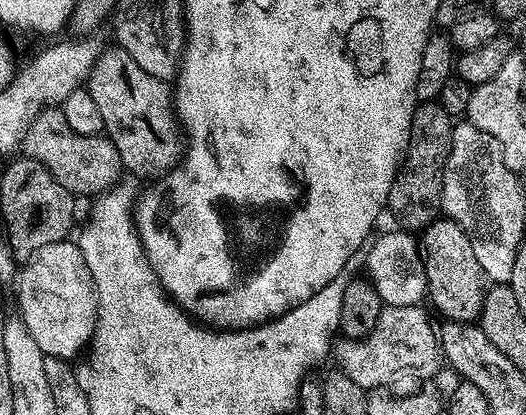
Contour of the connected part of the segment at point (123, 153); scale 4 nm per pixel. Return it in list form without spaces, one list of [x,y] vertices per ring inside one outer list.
[[[118,48],[103,50],[91,70],[85,88],[93,96],[93,101],[97,103],[97,109],[101,112],[103,134],[111,141],[113,148],[117,148],[124,171],[128,175],[136,174],[139,178],[147,178],[146,180],[158,180],[176,169],[183,161],[185,134],[181,129],[179,115],[175,112],[172,87],[164,79],[149,76],[149,72],[145,72],[145,68],[141,68],[141,64],[137,64],[137,60],[129,56],[129,52]]]

